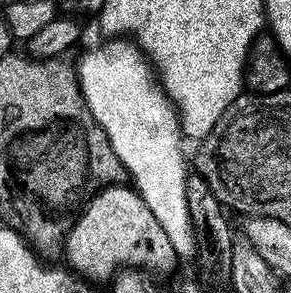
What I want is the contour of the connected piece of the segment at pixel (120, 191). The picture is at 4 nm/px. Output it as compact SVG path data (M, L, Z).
M112 186L116 187L108 187L87 200L74 229L67 236L67 266L77 275L89 277L88 275L111 276L121 269L143 267L149 272L157 273L156 271L168 271L177 265L178 258L169 237L141 196L129 186Z

